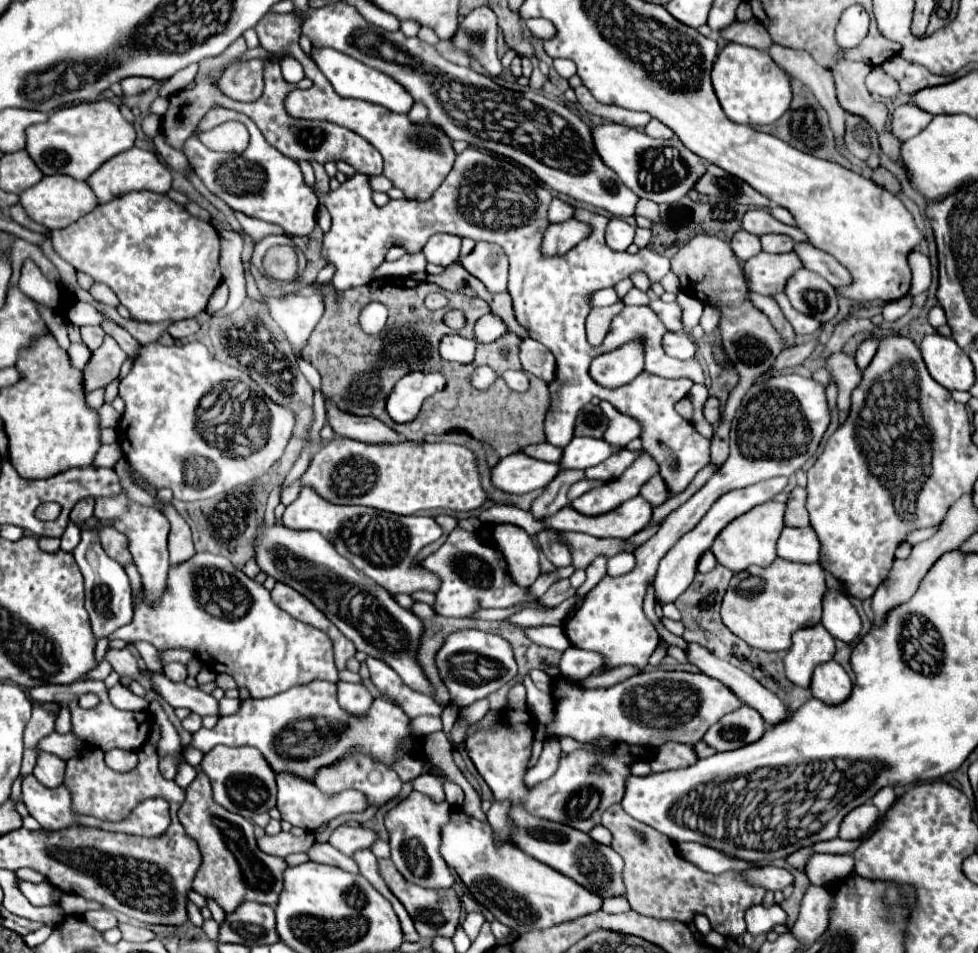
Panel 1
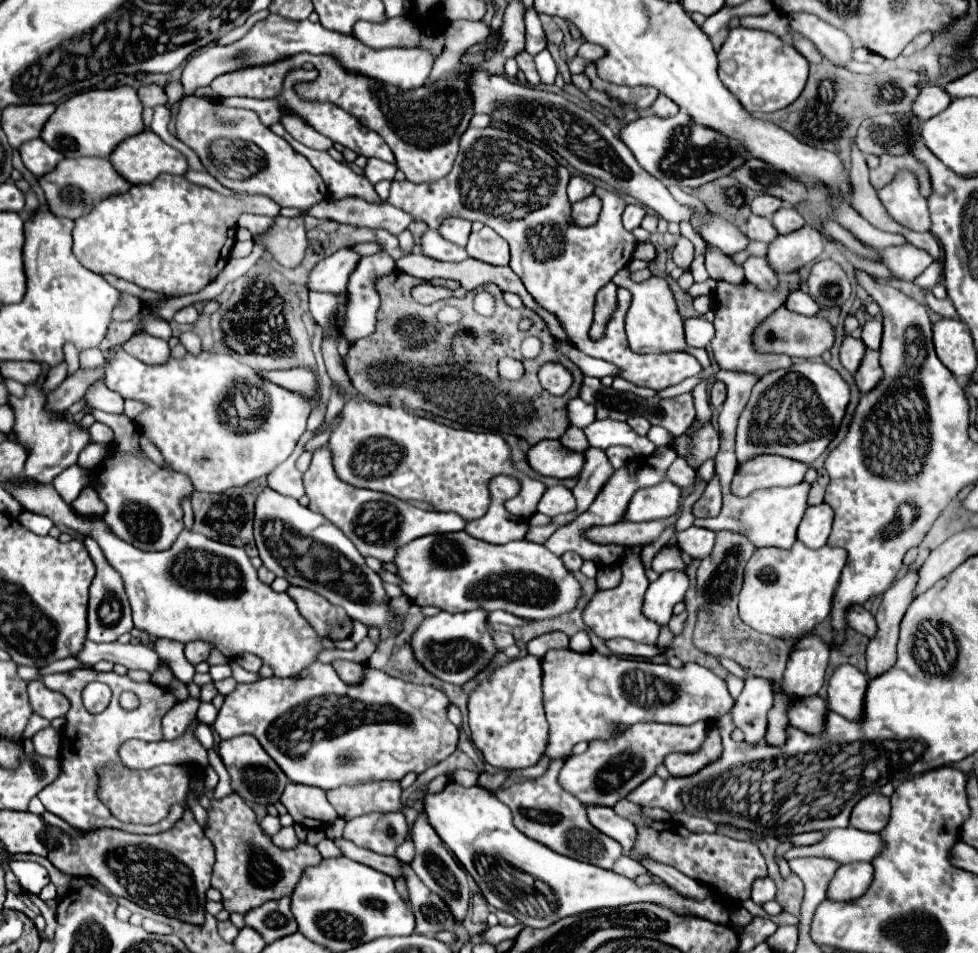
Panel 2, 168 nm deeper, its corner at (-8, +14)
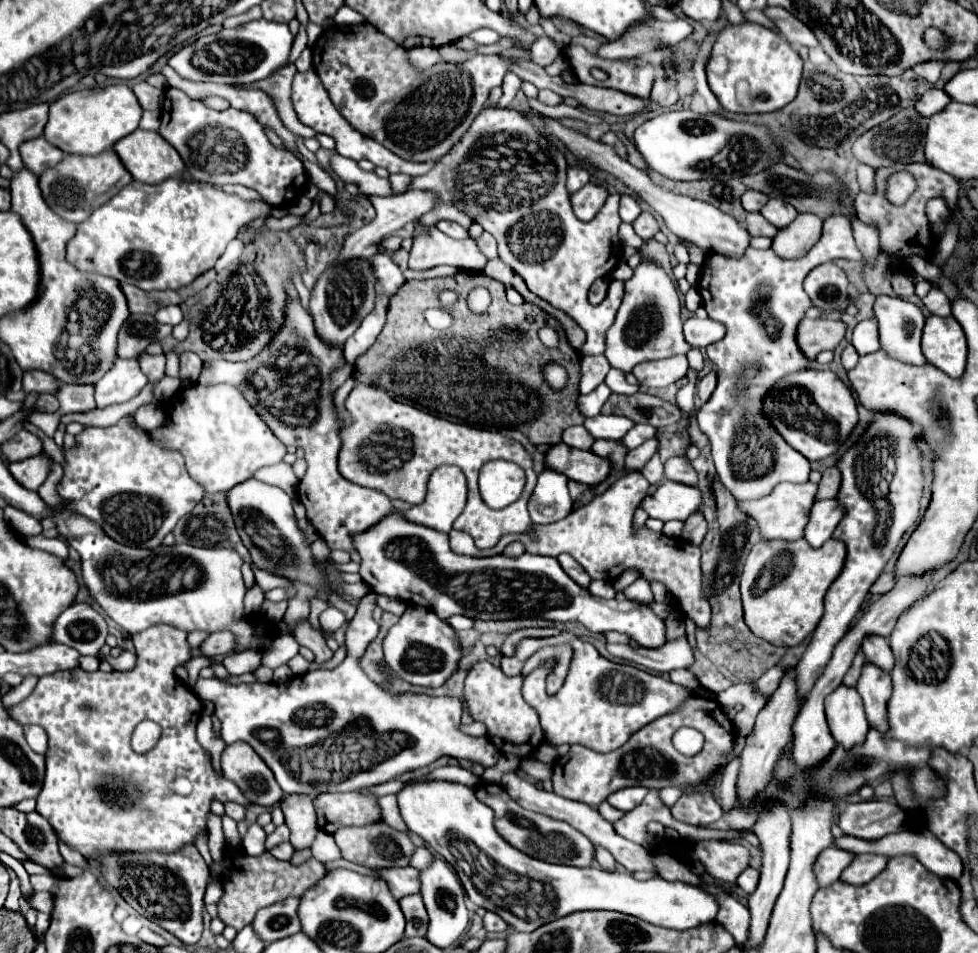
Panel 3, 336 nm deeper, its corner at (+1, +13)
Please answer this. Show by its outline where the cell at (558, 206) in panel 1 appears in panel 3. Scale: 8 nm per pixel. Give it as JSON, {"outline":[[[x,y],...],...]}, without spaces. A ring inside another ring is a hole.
{"outline":[[[569,167],[567,171],[567,191],[569,193],[575,193],[579,191],[583,185],[589,183],[589,173],[585,169],[579,169],[579,167]]]}

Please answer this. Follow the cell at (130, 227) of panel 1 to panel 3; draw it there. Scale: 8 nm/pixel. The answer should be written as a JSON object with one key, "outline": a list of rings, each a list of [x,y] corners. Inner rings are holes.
{"outline":[[[179,177],[165,179],[157,185],[131,181],[111,201],[95,209],[91,217],[77,225],[75,237],[67,243],[67,261],[83,273],[99,273],[115,277],[119,283],[131,283],[143,291],[179,289],[189,285],[201,273],[213,269],[215,261],[223,255],[227,243],[237,237],[237,229],[257,217],[269,217],[271,205],[263,201],[245,201],[239,195],[225,193],[215,185],[183,181]]]}

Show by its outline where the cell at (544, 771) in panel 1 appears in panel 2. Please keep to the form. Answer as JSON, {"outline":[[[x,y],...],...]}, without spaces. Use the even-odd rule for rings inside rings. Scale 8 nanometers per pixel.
{"outline":[[[552,760],[548,772],[542,778],[524,780],[524,782],[512,784],[508,788],[496,788],[496,790],[492,790],[492,794],[512,810],[514,826],[528,838],[532,838],[568,858],[612,870],[616,858],[622,856],[622,848],[620,848],[620,844],[616,844],[616,840],[612,840],[612,838],[604,836],[602,832],[598,832],[596,828],[592,828],[592,824],[588,824],[584,804],[580,804],[580,800],[576,800],[572,794],[568,794],[558,784],[558,772],[560,772],[562,764],[564,764],[564,760]]]}

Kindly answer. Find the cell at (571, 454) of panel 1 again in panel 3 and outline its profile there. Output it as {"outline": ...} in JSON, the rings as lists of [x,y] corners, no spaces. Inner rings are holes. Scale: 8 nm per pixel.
{"outline":[[[597,415],[585,419],[583,427],[593,435],[593,439],[607,439],[607,441],[619,441],[635,423],[627,417],[619,415]]]}

